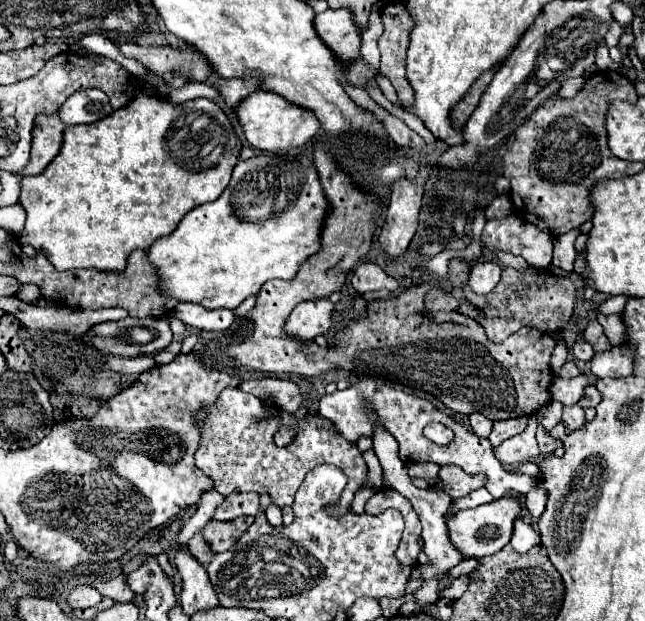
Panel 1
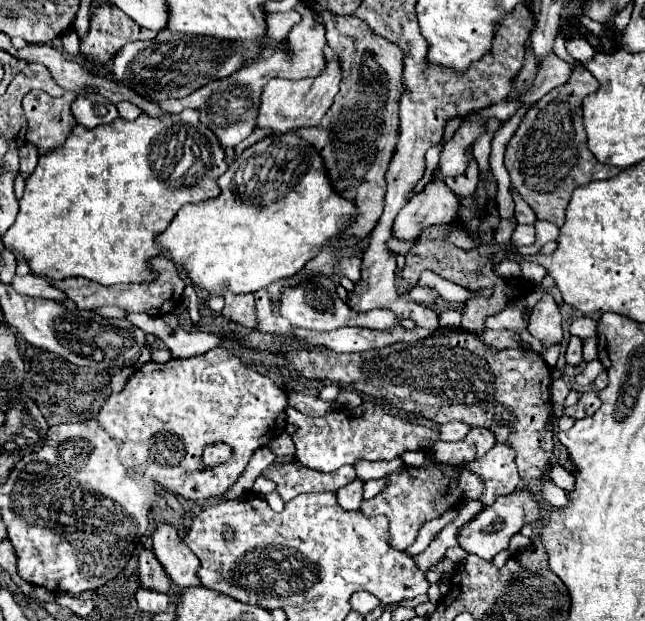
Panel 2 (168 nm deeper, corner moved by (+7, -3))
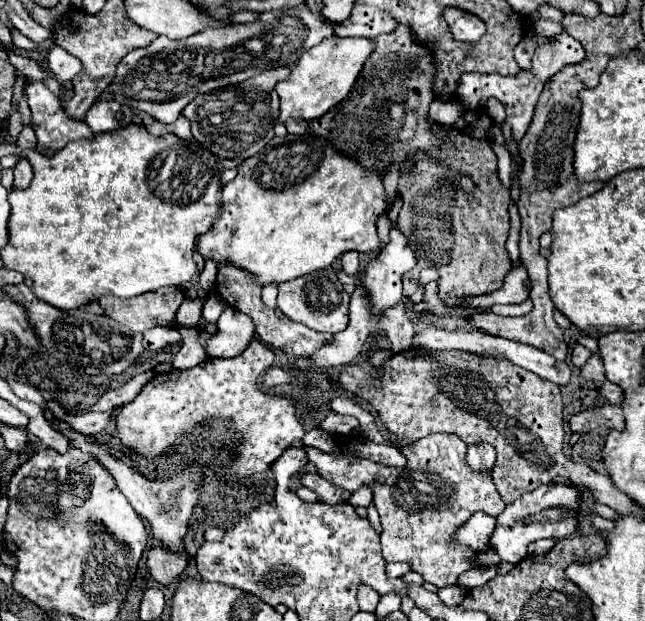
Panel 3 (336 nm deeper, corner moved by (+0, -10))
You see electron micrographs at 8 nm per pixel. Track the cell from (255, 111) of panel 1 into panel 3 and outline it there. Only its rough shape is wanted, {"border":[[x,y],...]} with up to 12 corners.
{"border":[[333,34],[275,86],[281,122],[349,94],[375,42]]}

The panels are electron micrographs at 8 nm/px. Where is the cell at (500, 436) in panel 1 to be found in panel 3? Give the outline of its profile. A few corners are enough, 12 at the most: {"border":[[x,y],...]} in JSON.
{"border":[[471,444],[467,466],[473,472],[493,468],[495,448]]}

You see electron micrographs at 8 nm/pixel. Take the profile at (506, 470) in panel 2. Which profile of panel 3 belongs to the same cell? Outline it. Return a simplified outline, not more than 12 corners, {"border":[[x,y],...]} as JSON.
{"border":[[431,434],[403,468],[305,452],[327,482],[364,484],[385,562],[437,588],[477,568],[453,542],[475,512],[501,514],[467,444]]}

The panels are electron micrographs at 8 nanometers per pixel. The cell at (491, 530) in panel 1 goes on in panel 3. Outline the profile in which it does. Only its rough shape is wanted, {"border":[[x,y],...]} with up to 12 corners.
{"border":[[539,486],[497,516],[491,548],[519,564],[527,544],[579,528],[579,488]]}

